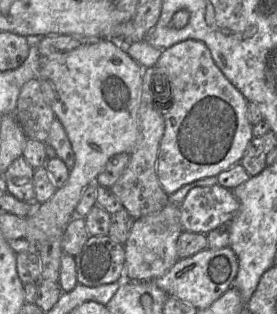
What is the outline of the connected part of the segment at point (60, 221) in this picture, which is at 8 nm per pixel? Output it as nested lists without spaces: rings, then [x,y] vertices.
[[[83,40],[84,42],[72,51],[56,58],[43,59],[38,73],[41,90],[46,102],[64,127],[75,154],[74,167],[69,172],[65,184],[58,188],[53,196],[36,207],[27,216],[27,237],[37,248],[49,239],[62,238],[67,224],[76,216],[75,207],[82,192],[104,169],[108,160],[119,153],[131,154],[139,135],[139,107],[144,68],[133,60],[123,45],[110,40]]]

